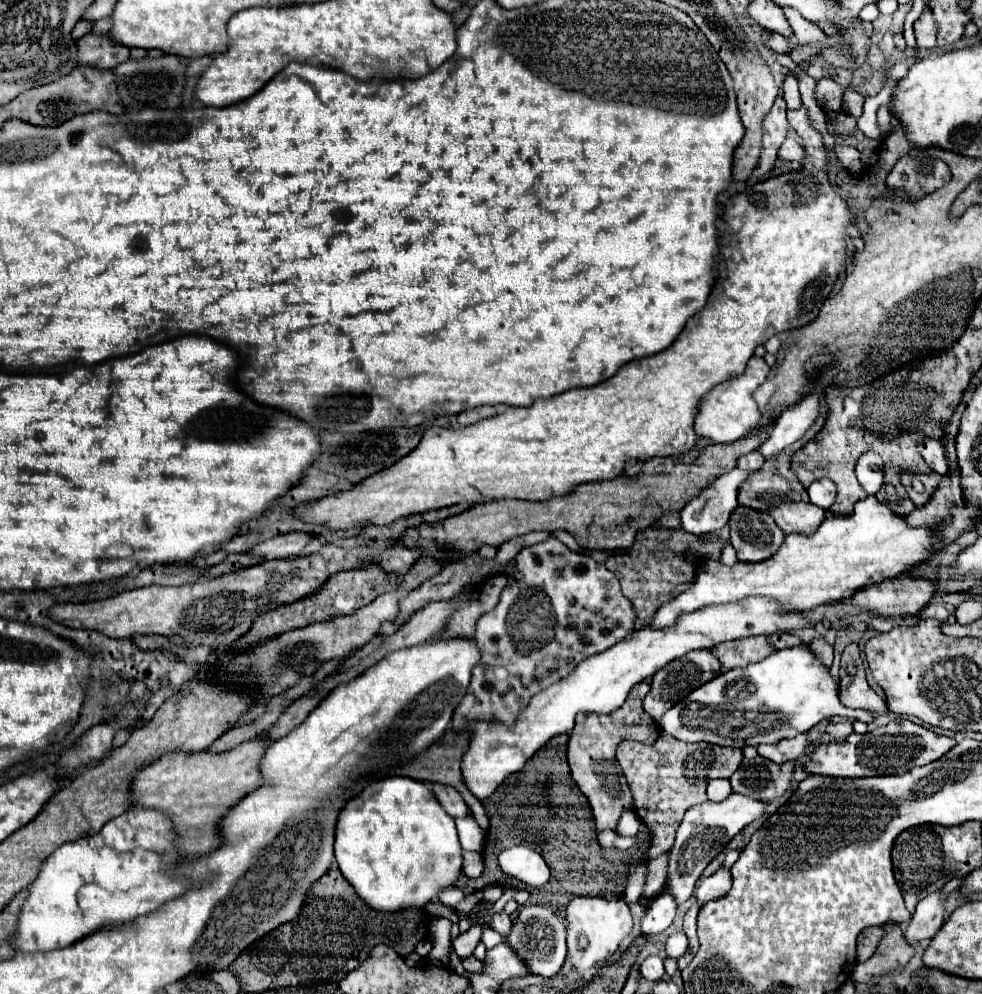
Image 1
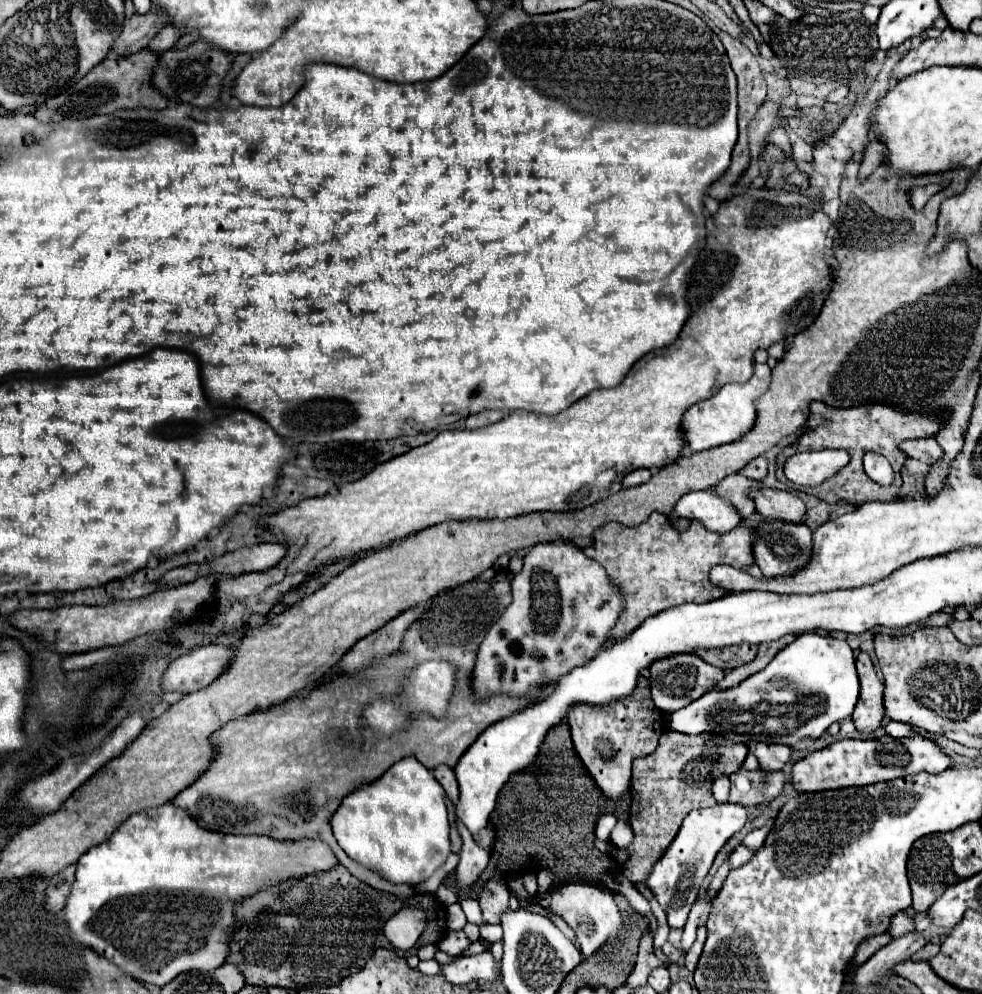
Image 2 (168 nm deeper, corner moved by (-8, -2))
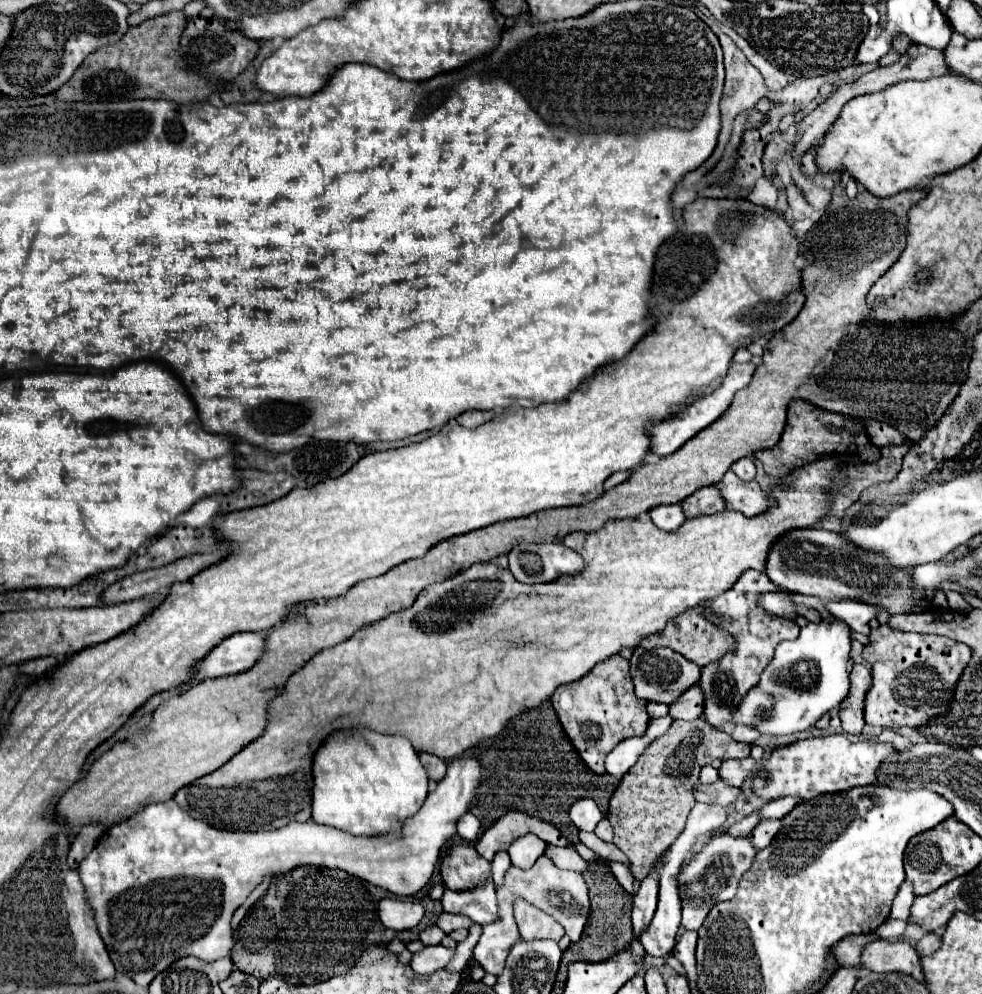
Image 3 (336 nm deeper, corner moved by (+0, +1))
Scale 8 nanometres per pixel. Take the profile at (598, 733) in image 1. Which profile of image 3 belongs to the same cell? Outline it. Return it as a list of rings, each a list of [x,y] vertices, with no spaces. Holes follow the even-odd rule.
[[[620,655],[610,657],[608,661],[600,661],[600,665],[594,665],[594,669],[580,681],[560,685],[550,699],[572,745],[578,749],[586,765],[598,775],[604,773],[606,755],[620,741],[646,733],[650,723],[646,703],[634,695],[628,661]]]

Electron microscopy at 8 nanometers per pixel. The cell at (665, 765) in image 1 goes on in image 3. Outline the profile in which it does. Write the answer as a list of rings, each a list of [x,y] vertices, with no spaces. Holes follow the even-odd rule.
[[[702,717],[694,721],[672,721],[670,729],[644,749],[636,765],[622,777],[608,807],[608,821],[614,827],[614,845],[626,855],[632,875],[638,881],[648,875],[656,855],[668,849],[680,829],[684,829],[684,821],[696,805],[692,789],[698,781],[700,767],[714,759],[740,759],[748,755],[750,745],[734,741],[728,733],[714,729]]]

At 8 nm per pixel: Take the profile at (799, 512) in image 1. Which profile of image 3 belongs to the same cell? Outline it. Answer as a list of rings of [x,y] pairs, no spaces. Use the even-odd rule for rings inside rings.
[[[732,471],[724,475],[724,479],[716,485],[720,489],[720,495],[724,495],[726,509],[740,511],[746,517],[760,515],[768,507],[774,505],[774,501],[760,489],[756,481],[740,481]]]

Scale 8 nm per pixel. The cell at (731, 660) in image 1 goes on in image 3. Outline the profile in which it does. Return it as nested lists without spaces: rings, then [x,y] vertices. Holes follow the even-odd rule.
[[[688,609],[680,615],[676,615],[672,621],[668,621],[668,625],[660,633],[644,637],[644,641],[640,641],[640,647],[644,647],[644,649],[670,647],[676,653],[682,653],[682,657],[696,663],[698,667],[704,667],[704,665],[720,659],[724,653],[732,651],[734,649],[734,639],[726,631],[718,629],[716,625],[712,625],[710,621],[700,617],[700,613],[696,613],[696,609]]]

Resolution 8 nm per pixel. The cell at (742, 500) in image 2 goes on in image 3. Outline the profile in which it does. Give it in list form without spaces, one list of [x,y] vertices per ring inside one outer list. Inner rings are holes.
[[[702,487],[700,491],[686,497],[680,507],[684,509],[686,519],[694,519],[700,515],[712,515],[720,513],[724,509],[724,499],[720,497],[716,487]]]

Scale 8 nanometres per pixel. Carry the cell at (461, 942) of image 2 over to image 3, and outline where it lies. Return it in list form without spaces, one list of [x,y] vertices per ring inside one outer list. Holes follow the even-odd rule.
[[[436,925],[420,931],[420,941],[424,945],[438,945],[442,939],[444,939],[444,933],[440,933],[440,929],[436,929]]]

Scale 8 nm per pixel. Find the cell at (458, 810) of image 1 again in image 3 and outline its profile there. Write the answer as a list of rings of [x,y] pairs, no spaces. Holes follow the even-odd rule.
[[[420,753],[420,761],[422,761],[422,765],[424,765],[424,769],[426,769],[430,779],[434,779],[434,781],[444,779],[446,767],[448,767],[448,763],[444,759],[440,759],[440,757],[432,755],[432,753],[430,755],[428,753]]]

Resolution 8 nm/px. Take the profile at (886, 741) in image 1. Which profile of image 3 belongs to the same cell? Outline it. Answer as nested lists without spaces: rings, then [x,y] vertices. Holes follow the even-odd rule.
[[[846,735],[800,739],[772,751],[772,755],[764,761],[762,771],[754,775],[752,791],[766,801],[776,801],[788,795],[812,799],[826,793],[848,791],[852,787],[870,785],[876,779],[876,769],[880,767],[880,763],[892,753],[896,751],[890,745],[870,739],[852,741]],[[766,775],[770,775],[770,781],[766,781]]]

